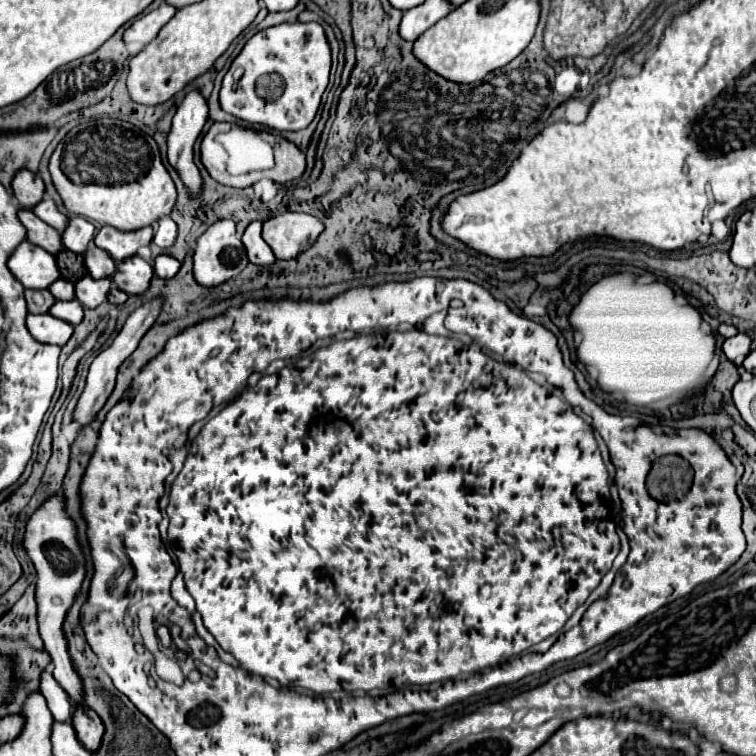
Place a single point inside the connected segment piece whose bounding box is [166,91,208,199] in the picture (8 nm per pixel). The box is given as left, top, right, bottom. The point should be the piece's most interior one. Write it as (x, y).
(191, 115)

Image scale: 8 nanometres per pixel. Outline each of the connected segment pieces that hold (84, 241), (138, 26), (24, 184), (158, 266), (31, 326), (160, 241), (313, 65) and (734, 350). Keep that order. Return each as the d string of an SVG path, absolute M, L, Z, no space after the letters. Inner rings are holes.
M72 215L68 219L66 229L62 231L62 245L74 253L84 253L88 243L94 239L96 235L96 227L78 215Z
M162 3L158 9L142 15L142 17L138 17L138 19L124 31L122 39L124 39L126 43L142 43L142 45L146 45L146 43L150 43L150 41L158 35L158 31L174 17L174 13L176 13L176 9L174 9L172 5Z
M20 169L20 173L16 173L16 177L12 179L12 191L20 207L32 209L44 195L44 181L38 173L28 173L28 169Z
M158 255L154 261L154 273L160 279L172 279L180 269L180 263L170 255Z
M50 313L44 315L28 315L26 327L30 335L40 343L52 343L52 345L64 345L72 335L72 325L68 325L62 319L52 317Z
M162 217L158 221L158 229L154 233L154 243L162 249L174 245L176 241L176 223L170 219L170 217Z
M282 23L282 25L274 25L268 27L260 33L256 33L240 51L240 55L234 59L232 67L242 67L244 75L240 77L236 89L232 91L232 87L224 87L220 91L220 105L226 113L244 119L248 123L262 123L268 127L274 127L278 131L300 131L304 127L310 125L310 121L314 119L322 93L328 85L328 75L330 75L330 45L326 41L324 29L318 23ZM270 73L278 73L284 79L284 91L278 97L278 77L266 77Z
M738 333L722 343L722 351L736 367L740 367L746 355L750 353L750 337L746 333Z

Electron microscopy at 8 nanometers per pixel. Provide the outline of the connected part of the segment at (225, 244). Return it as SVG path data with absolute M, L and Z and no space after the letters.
M220 219L206 229L206 233L198 239L196 253L194 253L194 279L204 287L216 287L236 275L248 265L246 249L242 241L236 237L236 225L228 219Z

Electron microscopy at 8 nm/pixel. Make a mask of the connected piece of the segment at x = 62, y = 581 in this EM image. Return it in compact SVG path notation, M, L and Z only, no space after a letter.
M58 493L56 497L50 497L40 509L32 513L26 525L26 537L24 537L24 549L28 557L32 559L36 567L36 601L38 601L38 625L40 635L44 641L46 651L52 657L54 665L54 679L64 687L64 691L70 695L70 699L76 705L82 705L82 681L78 673L74 671L72 659L68 655L66 637L62 631L64 615L70 609L82 579L84 579L84 555L76 543L76 525L64 511L64 499Z

